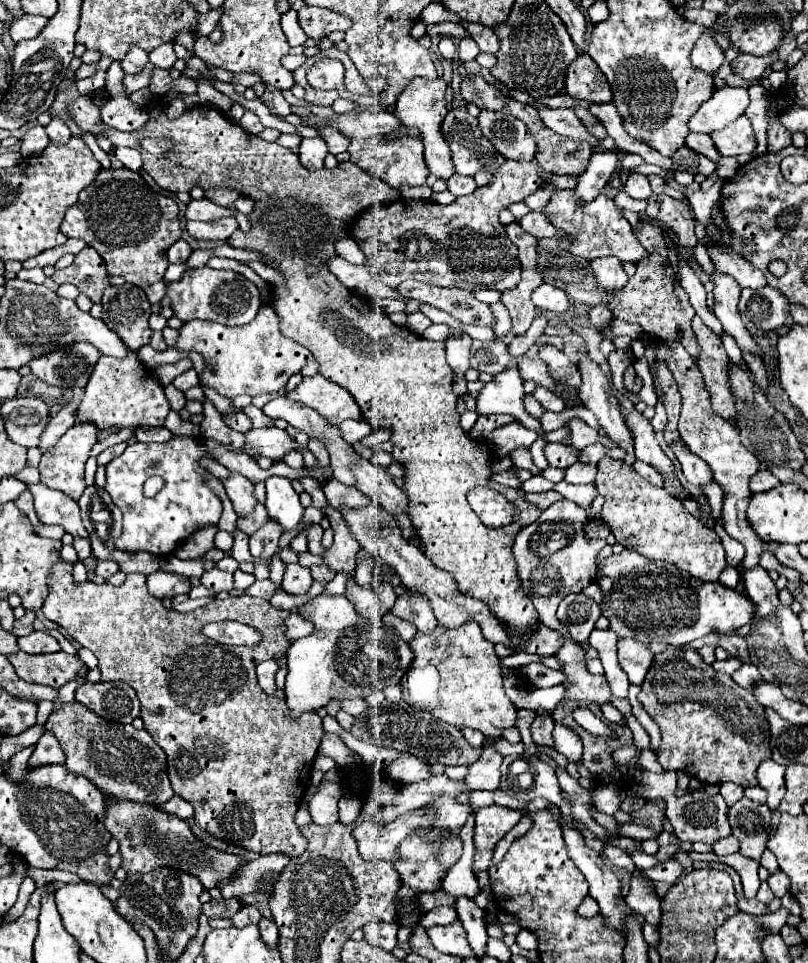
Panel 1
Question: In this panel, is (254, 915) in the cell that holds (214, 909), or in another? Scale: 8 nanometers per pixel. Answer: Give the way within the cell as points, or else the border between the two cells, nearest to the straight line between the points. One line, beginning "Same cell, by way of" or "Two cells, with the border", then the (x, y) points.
Two cells, with the border (231, 918), (234, 917), (234, 915), (236, 915), (238, 911), (240, 911), (240, 909), (243, 907), (243, 904)

